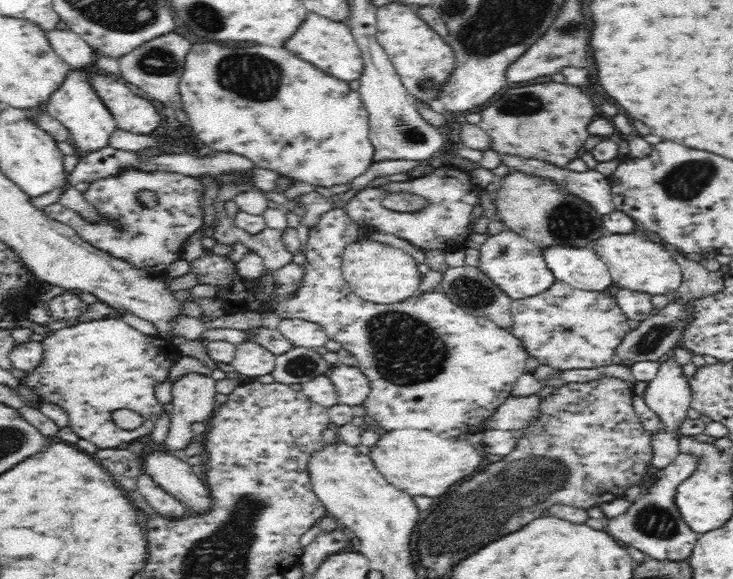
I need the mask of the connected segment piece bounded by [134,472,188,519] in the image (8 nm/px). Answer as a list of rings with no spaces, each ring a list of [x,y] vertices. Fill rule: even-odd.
[[[146,472],[136,476],[134,480],[138,492],[145,498],[145,501],[163,517],[183,518],[187,514],[187,508],[179,503],[176,498],[168,494],[155,480]]]

